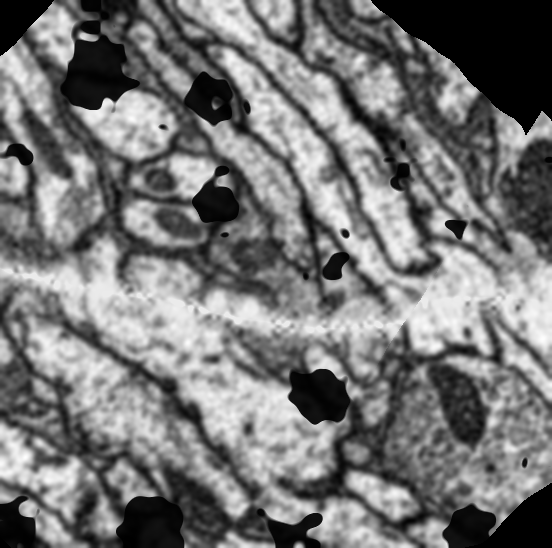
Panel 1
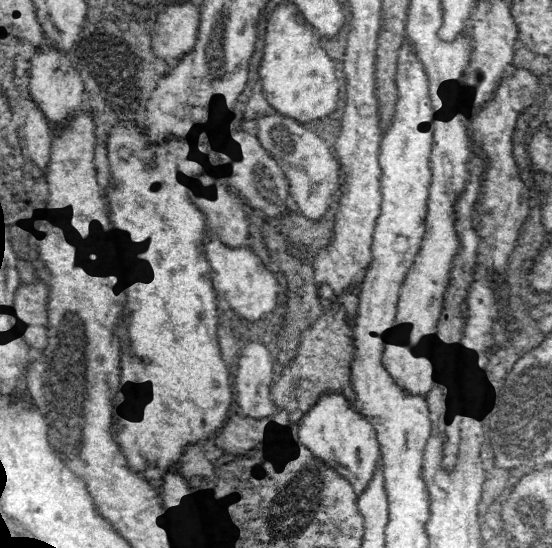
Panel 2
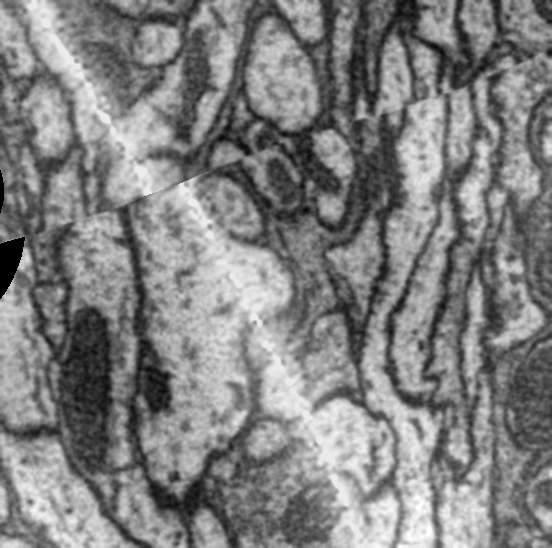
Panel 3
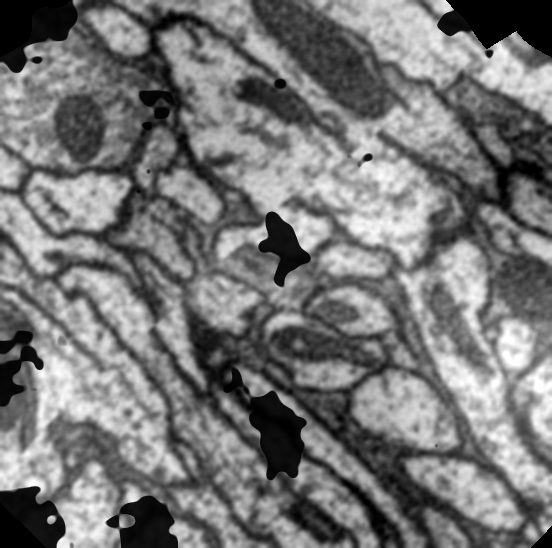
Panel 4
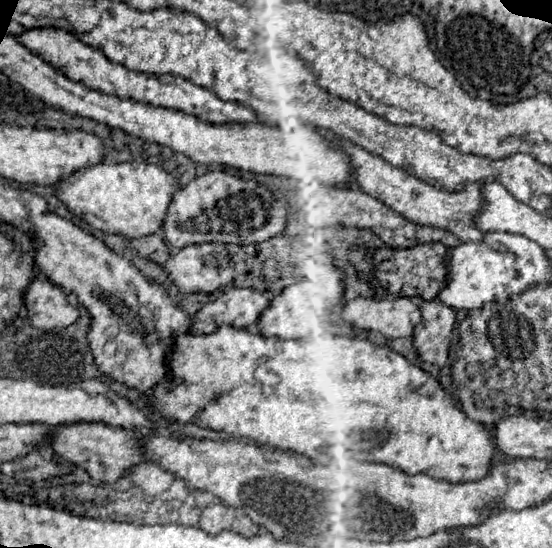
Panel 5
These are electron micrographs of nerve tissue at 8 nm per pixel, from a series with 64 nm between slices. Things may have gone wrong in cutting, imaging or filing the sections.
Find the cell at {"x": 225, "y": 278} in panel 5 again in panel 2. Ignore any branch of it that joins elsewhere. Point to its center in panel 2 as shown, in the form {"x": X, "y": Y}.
{"x": 252, "y": 171}

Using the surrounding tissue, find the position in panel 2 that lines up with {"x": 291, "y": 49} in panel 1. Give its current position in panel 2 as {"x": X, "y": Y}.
{"x": 462, "y": 127}

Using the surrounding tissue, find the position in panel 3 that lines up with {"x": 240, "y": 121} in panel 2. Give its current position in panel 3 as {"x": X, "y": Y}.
{"x": 221, "y": 120}

